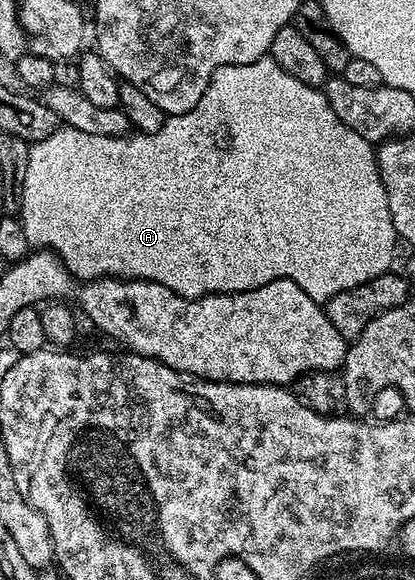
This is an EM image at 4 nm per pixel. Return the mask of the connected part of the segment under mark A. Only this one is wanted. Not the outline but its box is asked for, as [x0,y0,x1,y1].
[21,55,397,303]

